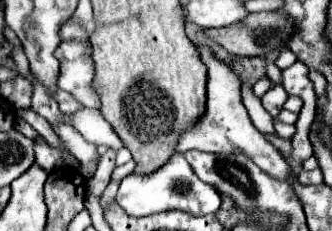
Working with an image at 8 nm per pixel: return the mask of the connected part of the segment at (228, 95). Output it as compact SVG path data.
M208 45L198 47L198 51L200 51L202 63L208 67L206 111L204 111L204 115L198 117L198 121L194 121L194 125L190 125L186 129L186 133L182 133L182 137L176 145L176 151L186 153L190 149L202 149L202 151L210 151L210 153L248 153L248 157L254 159L254 163L260 165L264 172L276 179L288 179L290 167L283 157L279 156L278 149L252 125L248 111L242 105L240 77L234 73L232 67L218 61Z

